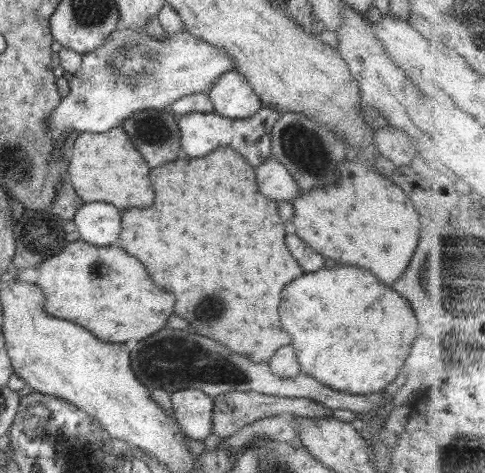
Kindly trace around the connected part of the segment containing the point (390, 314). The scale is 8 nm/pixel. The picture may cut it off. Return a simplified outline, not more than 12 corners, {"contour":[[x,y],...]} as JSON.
{"contour":[[362,268],[282,290],[301,372],[348,394],[388,386],[418,322]]}

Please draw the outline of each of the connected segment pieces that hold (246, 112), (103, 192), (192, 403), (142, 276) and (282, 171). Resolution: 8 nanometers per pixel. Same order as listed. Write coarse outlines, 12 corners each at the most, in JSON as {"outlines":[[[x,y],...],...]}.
{"outlines":[[[222,74],[208,94],[224,118],[262,106],[244,74]],[[122,126],[80,133],[67,171],[84,202],[154,204]],[[198,389],[171,393],[186,436],[210,435],[213,399]],[[124,250],[40,264],[46,314],[104,342],[164,328],[174,296]],[[272,156],[256,170],[260,194],[292,203],[300,188]]]}

